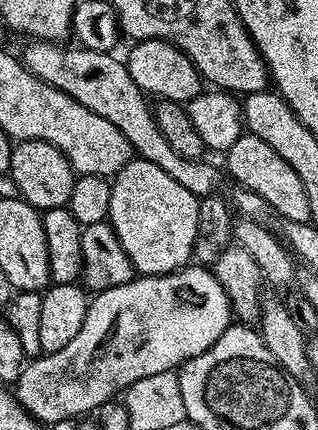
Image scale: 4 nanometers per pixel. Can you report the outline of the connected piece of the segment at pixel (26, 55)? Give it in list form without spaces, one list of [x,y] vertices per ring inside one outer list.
[[[30,39],[26,44],[29,45],[19,52],[19,59],[26,70],[43,82],[55,86],[55,90],[75,98],[75,102],[99,114],[99,118],[107,118],[107,122],[111,122],[111,126],[115,126],[115,130],[119,130],[119,134],[127,138],[140,159],[155,162],[159,170],[166,172],[170,178],[175,178],[179,186],[191,190],[191,194],[198,198],[208,196],[216,189],[213,187],[220,182],[222,176],[219,168],[217,173],[216,166],[205,164],[204,159],[188,160],[171,150],[167,138],[163,138],[159,130],[150,101],[145,93],[139,90],[139,86],[135,86],[135,78],[131,78],[129,65],[124,59],[116,60],[113,52],[96,52],[80,46],[61,48],[65,46],[47,40]]]

